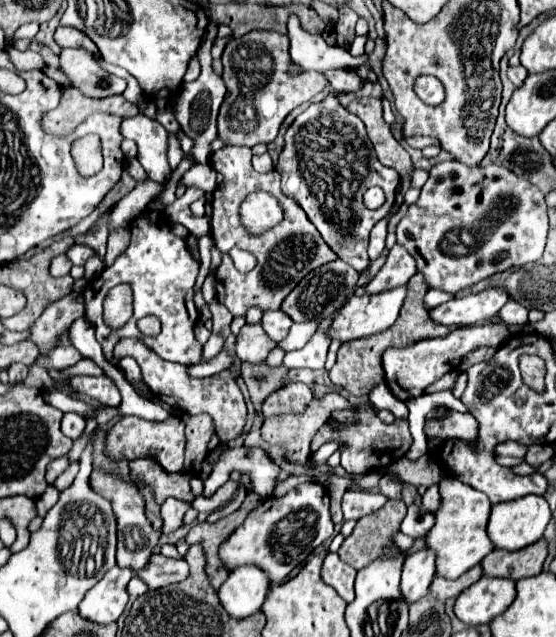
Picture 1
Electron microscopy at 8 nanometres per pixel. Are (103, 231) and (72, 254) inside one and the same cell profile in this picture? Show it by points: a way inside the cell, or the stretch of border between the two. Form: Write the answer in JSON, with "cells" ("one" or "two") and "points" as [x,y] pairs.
{"cells":"two","points":[[73,241],[77,241],[78,243],[83,243],[87,246],[90,246],[93,250],[95,250],[96,255]]}

